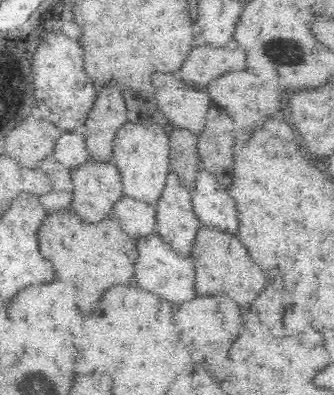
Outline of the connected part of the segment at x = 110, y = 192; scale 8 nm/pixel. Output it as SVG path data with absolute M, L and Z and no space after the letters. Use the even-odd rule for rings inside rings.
M86 158L72 170L72 208L86 221L111 222L111 208L123 194L121 176L110 161Z

